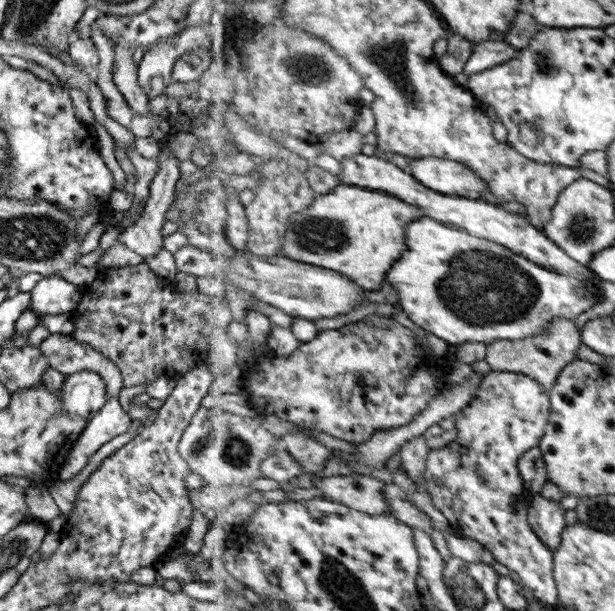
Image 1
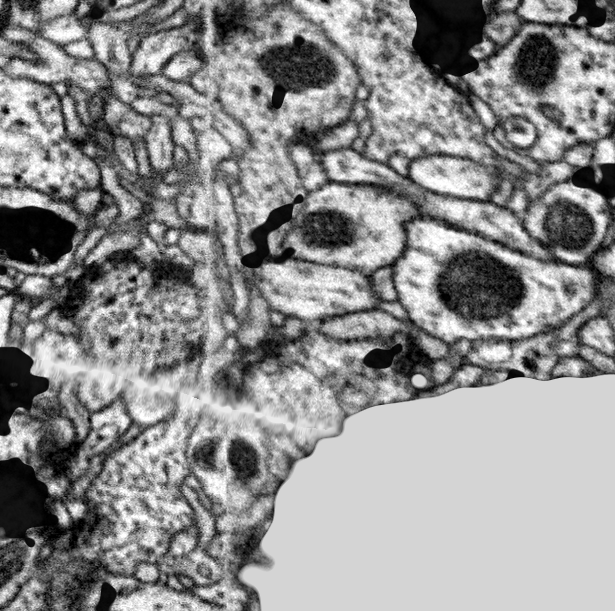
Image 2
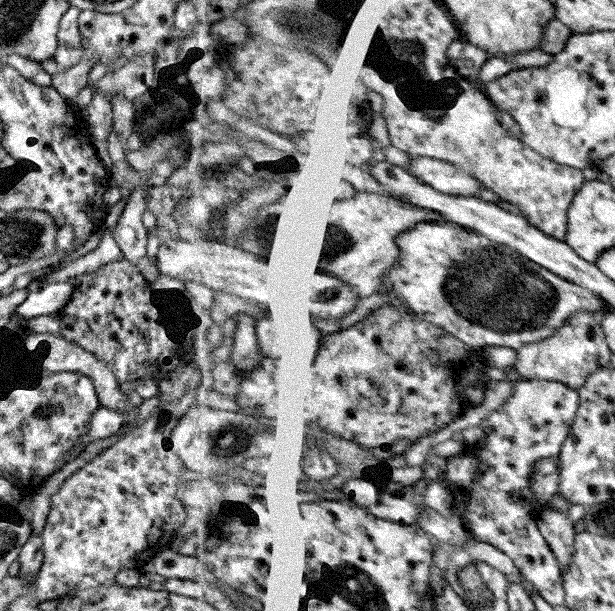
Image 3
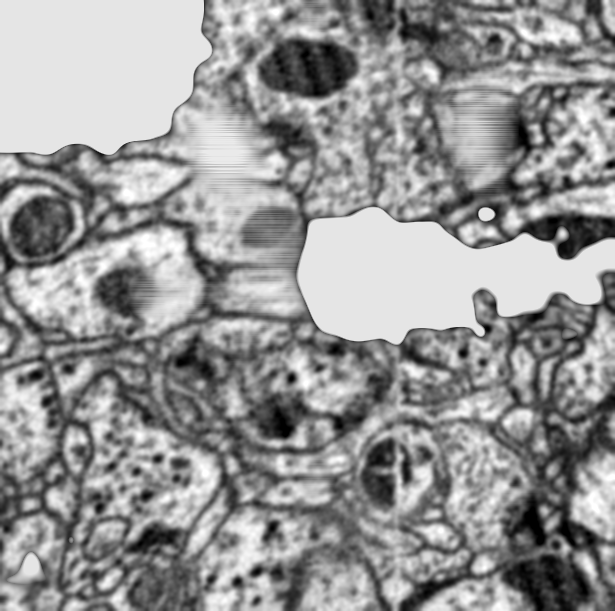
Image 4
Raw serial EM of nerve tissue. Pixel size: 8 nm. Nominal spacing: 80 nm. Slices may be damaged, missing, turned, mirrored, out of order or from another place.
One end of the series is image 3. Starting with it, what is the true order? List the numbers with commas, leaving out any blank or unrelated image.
3, 1, 2, 4

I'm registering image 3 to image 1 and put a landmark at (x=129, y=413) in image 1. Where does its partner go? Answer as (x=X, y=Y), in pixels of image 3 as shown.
(x=117, y=411)

